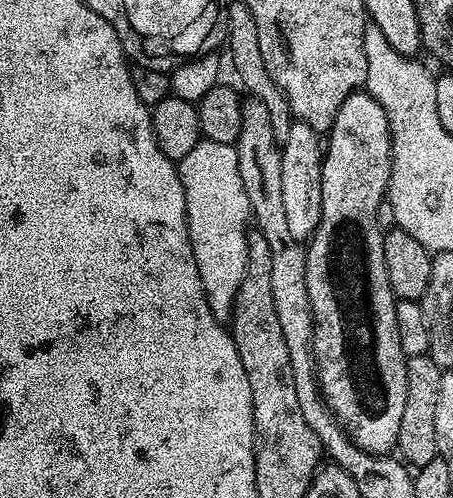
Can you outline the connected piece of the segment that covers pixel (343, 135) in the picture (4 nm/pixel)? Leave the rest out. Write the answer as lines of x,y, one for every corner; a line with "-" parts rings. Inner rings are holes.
358,90
339,106
327,137
330,145
321,161
321,217
305,254
317,381
329,409
349,437
363,450
384,456
397,448
399,422
403,422
403,406
407,402
407,358
403,346
399,346
399,326
395,322
398,299
387,278
387,262
383,258
385,232
377,221
377,211
387,198
393,169
393,135
383,106
368,91

